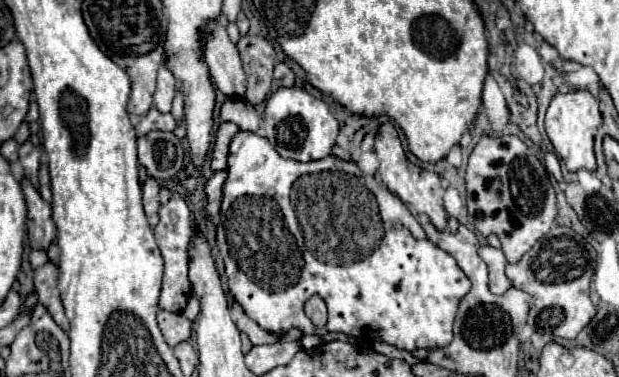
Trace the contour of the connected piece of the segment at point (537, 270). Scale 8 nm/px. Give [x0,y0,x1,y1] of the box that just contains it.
[506,226,596,340]

